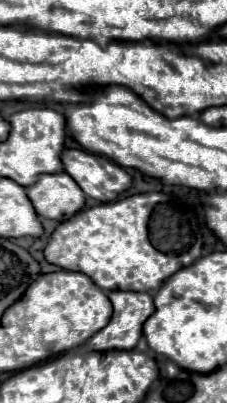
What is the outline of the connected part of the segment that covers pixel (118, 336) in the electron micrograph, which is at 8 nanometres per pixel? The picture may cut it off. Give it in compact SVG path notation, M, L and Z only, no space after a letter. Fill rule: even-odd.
M109 291L107 295L113 303L111 321L87 341L87 347L91 351L135 349L143 335L143 323L155 311L153 297L137 291Z

